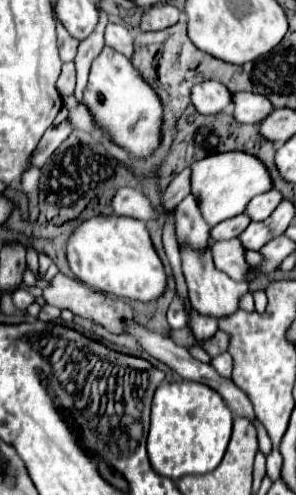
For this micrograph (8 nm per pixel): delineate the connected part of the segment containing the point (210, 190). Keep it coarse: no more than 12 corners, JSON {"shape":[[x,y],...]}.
{"shape":[[245,151],[191,165],[203,219],[213,227],[273,187]]}

